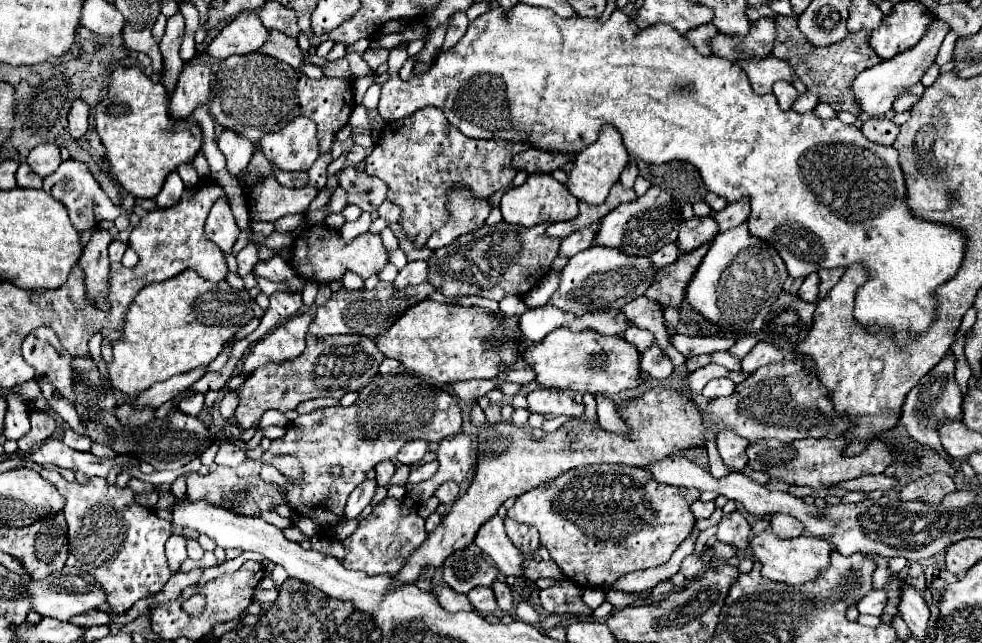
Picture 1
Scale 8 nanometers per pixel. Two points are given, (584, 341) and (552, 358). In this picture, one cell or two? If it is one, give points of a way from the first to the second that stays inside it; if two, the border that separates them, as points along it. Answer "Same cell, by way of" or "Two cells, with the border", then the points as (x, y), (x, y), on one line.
Same cell, by way of (559, 362)

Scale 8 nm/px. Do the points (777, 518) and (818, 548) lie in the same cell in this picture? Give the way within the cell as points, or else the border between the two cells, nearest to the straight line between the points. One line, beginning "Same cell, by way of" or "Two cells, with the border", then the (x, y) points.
Two cells, with the border (769, 528), (780, 539), (793, 539), (794, 537), (800, 537), (800, 535), (805, 534)

